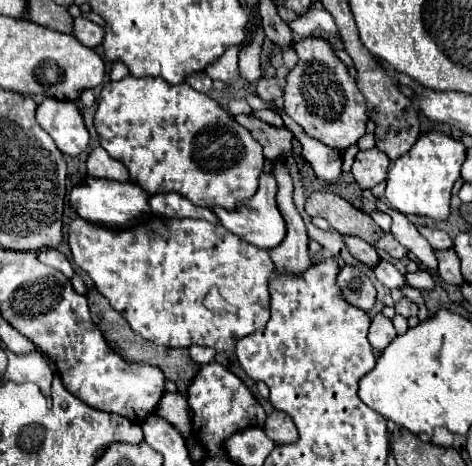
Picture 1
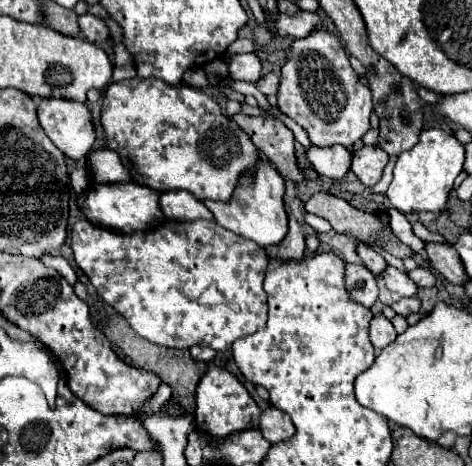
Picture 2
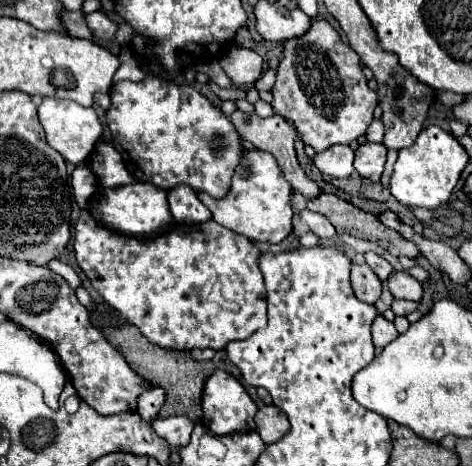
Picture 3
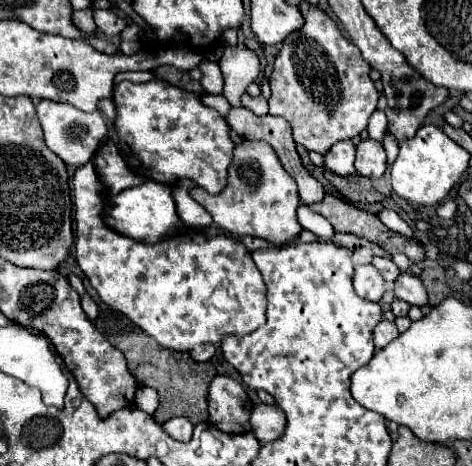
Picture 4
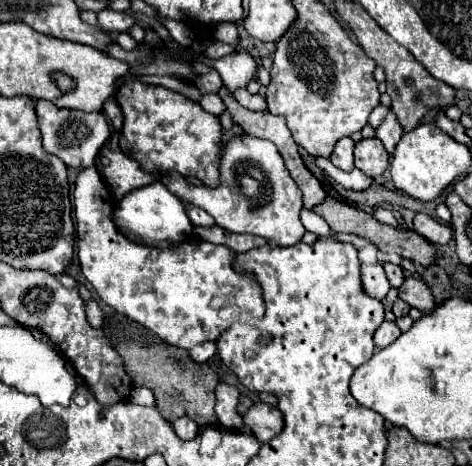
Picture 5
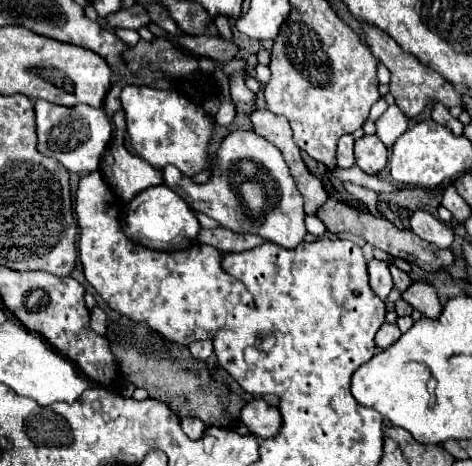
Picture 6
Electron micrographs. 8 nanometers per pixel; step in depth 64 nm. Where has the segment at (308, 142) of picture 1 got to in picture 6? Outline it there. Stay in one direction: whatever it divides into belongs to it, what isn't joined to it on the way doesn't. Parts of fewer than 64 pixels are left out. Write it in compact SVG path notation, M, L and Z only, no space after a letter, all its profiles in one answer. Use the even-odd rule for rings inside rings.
M350 134L342 136L342 140L338 142L338 150L336 150L336 164L338 168L352 168L354 166L354 138Z

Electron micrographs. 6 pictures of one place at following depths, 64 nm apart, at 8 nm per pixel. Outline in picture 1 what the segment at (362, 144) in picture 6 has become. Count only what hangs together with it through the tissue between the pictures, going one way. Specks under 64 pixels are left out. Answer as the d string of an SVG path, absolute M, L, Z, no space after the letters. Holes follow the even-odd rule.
M378 148L360 150L356 154L352 174L354 174L354 180L358 182L360 188L374 188L376 184L386 180L388 166L390 166L388 156L378 152Z

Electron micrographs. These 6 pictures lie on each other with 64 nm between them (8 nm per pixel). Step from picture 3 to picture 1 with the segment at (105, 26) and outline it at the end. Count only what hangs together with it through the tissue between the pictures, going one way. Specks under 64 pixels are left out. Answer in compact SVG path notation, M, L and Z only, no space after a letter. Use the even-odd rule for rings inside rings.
M74 18L72 34L76 40L80 40L80 44L84 44L88 48L98 48L104 38L104 30L86 18Z

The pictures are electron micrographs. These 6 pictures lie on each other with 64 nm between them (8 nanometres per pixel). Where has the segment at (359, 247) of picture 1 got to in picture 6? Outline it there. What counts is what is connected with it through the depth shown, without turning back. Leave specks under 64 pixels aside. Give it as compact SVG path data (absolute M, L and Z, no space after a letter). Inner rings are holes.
M390 264L390 274L392 274L392 280L394 280L394 288L396 290L404 290L404 288L408 288L408 284L412 284L412 280L410 280L410 276L406 274L406 272L402 272L398 266L394 266L394 264Z

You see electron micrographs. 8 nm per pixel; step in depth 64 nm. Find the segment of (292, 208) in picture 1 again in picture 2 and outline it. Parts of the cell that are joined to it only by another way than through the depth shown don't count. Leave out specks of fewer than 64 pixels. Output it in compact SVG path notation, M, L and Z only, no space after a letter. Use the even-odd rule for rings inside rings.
M284 202L284 208L286 208L286 214L288 214L288 234L286 238L276 244L276 246L268 246L266 252L268 256L272 256L274 260L280 260L280 262L302 262L306 256L306 242L304 242L304 232L302 232L302 226L298 224L296 216L292 214L288 202Z

